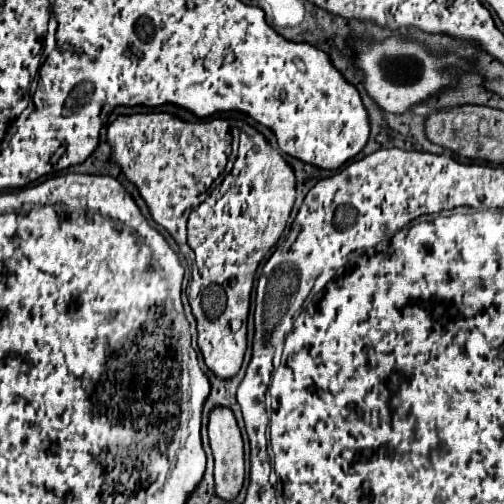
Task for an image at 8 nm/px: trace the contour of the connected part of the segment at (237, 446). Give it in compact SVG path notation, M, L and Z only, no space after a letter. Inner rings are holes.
M215 406L209 414L209 442L215 456L215 492L219 498L233 500L243 486L243 440L233 412Z

